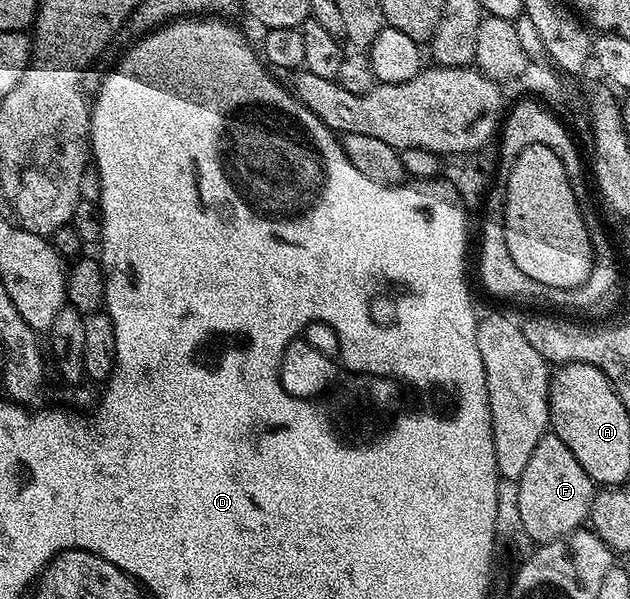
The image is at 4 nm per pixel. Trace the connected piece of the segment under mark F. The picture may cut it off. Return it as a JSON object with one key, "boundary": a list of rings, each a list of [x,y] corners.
{"boundary":[[[545,432],[542,438],[538,438],[538,446],[534,446],[534,454],[530,454],[530,462],[526,470],[522,470],[518,481],[518,514],[523,535],[528,535],[533,540],[531,543],[539,546],[570,534],[589,519],[593,495],[592,480],[586,470],[582,470],[582,462],[570,454],[570,446],[566,446],[566,442],[562,442],[562,438],[558,438],[555,432]]]}

